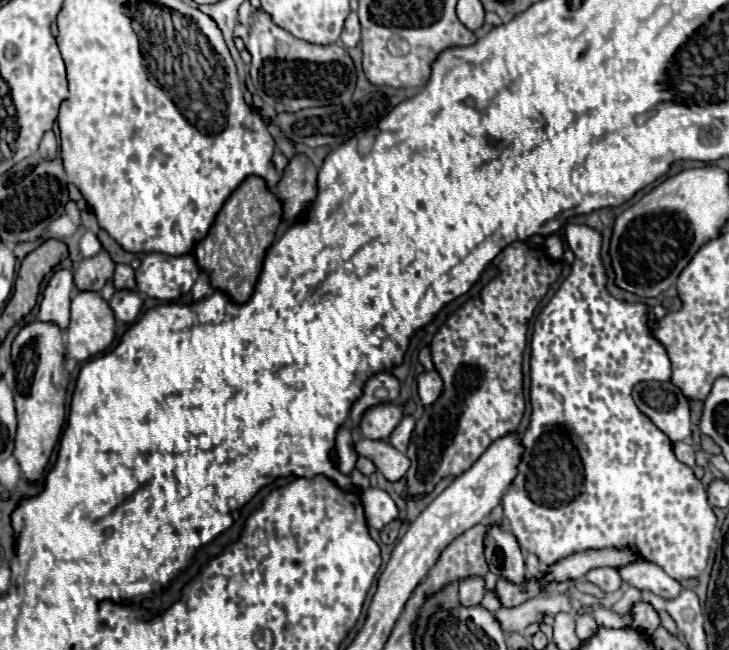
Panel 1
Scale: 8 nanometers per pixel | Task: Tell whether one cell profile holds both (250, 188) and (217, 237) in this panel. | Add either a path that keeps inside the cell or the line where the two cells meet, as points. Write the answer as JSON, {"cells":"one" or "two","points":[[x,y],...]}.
{"cells":"one","points":[[234,202],[221,228]]}

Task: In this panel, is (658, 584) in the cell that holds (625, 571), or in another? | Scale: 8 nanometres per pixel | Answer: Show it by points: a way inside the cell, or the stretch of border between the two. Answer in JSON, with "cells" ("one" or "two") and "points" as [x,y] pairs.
{"cells":"one","points":[[640,583]]}

